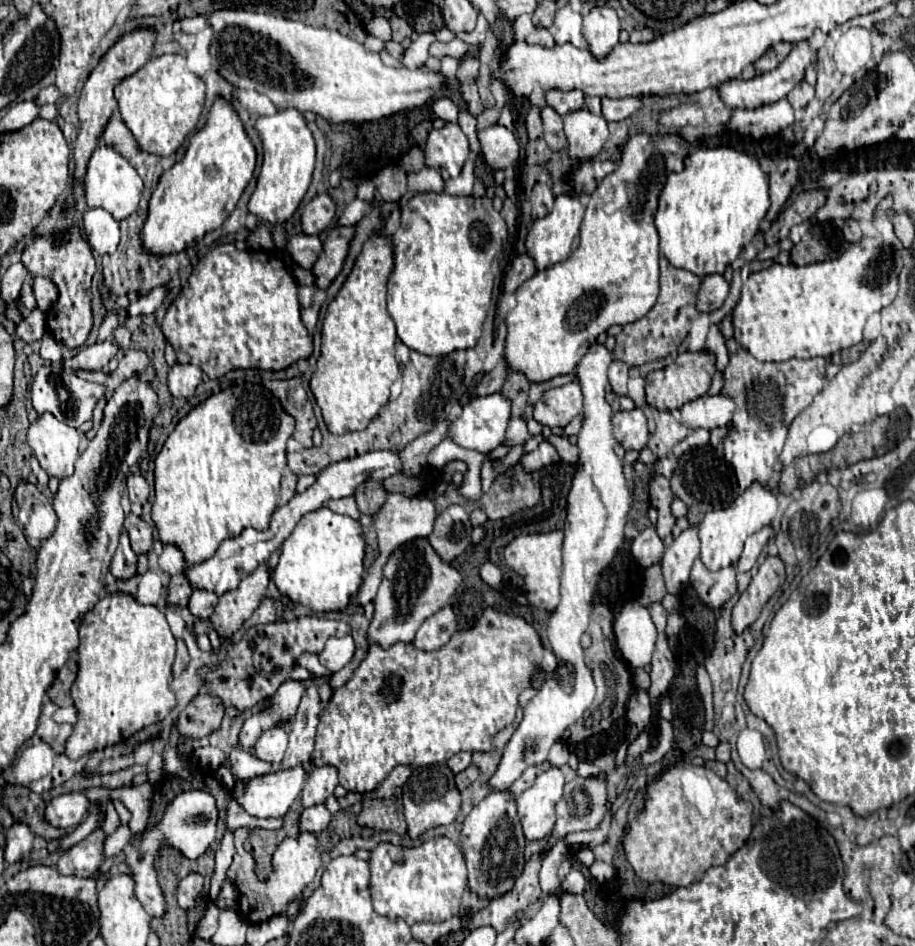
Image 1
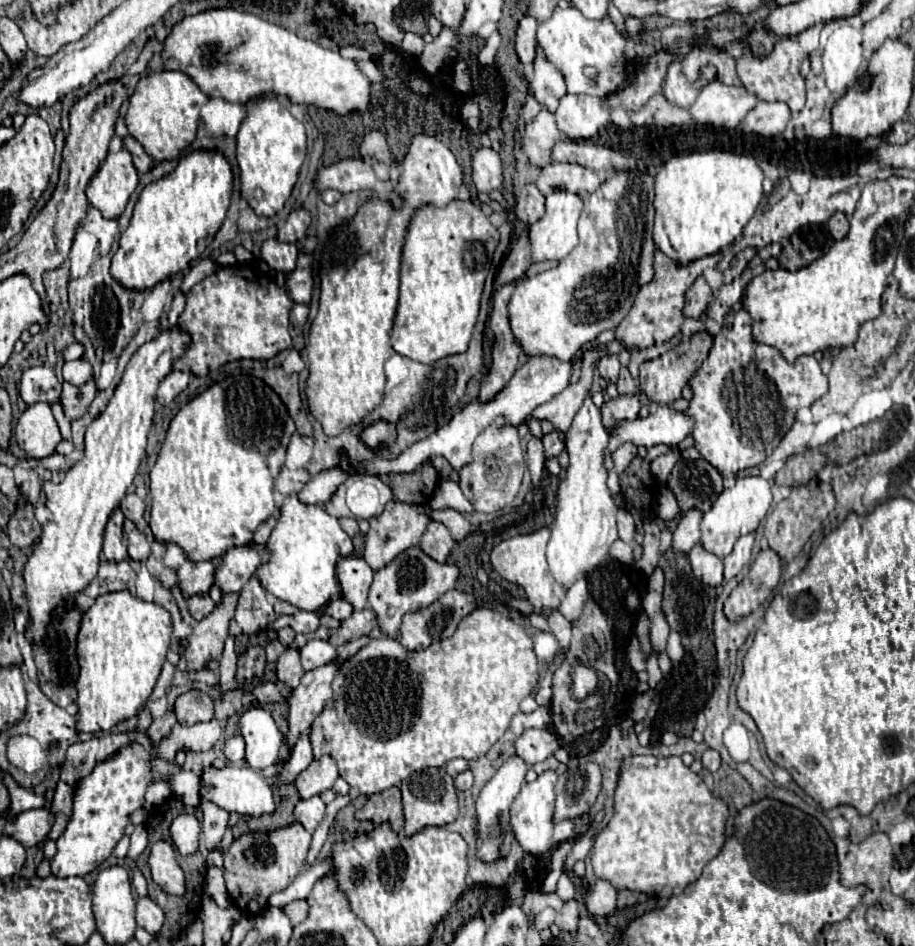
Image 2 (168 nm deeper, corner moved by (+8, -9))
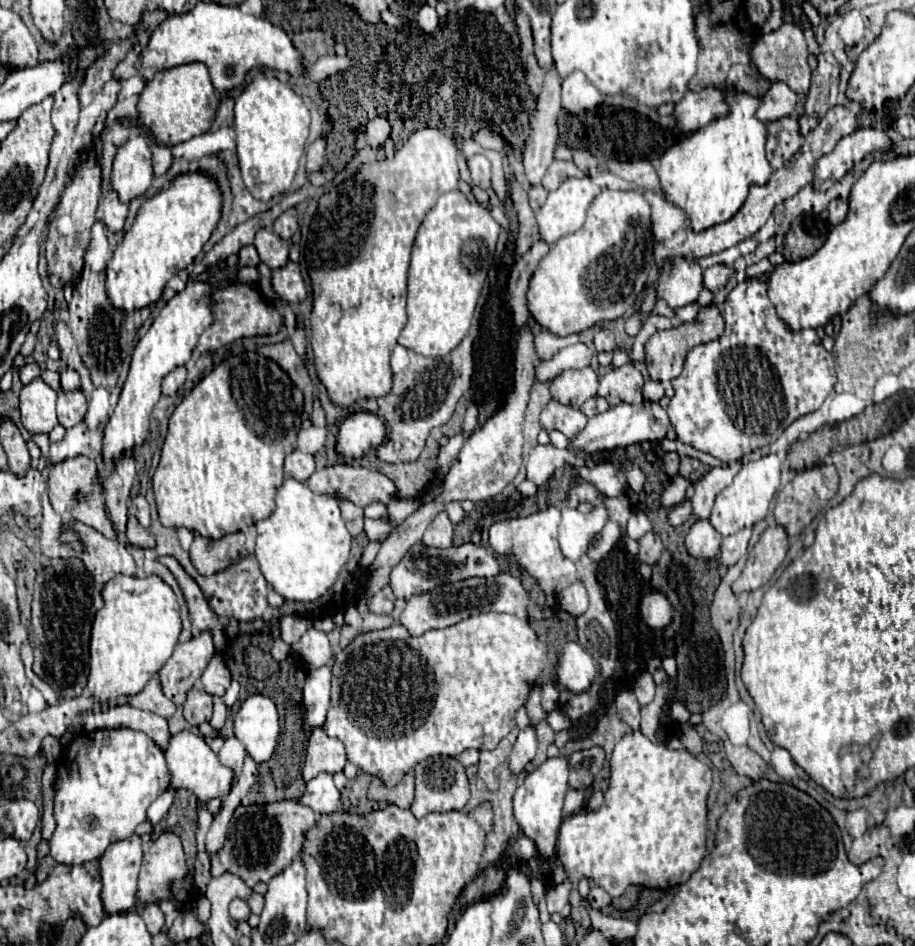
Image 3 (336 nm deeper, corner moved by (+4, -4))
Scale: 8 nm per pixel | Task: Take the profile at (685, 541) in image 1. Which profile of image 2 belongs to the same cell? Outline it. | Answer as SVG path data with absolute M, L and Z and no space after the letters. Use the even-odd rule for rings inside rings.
M690 510L682 520L680 524L676 526L674 530L674 536L672 536L672 550L680 556L680 554L688 554L700 540L698 536L698 526L700 526L700 518L702 514L698 510Z

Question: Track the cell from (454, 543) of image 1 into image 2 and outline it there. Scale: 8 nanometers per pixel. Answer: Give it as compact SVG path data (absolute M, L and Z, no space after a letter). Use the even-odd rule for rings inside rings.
M432 522L432 526L428 526L428 530L424 532L424 538L420 540L420 548L440 564L446 562L446 558L454 546L456 546L456 542L454 542L450 530L440 522Z

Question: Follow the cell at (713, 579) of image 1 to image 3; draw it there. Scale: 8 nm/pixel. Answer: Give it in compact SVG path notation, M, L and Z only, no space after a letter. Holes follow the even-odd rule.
M698 519L686 535L686 549L692 553L692 557L714 559L720 551L720 533L708 519Z

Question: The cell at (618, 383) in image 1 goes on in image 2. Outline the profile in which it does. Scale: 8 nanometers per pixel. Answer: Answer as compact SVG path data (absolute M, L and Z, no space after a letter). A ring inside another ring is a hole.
M610 354L610 356L600 358L598 372L600 372L600 376L602 376L606 382L616 382L616 380L618 380L618 374L620 374L618 356L616 356L616 354Z

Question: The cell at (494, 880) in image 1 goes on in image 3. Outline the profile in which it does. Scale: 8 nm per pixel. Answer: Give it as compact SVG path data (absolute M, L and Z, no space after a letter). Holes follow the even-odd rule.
M528 725L526 729L520 729L514 749L512 749L512 755L510 755L510 769L514 773L520 773L526 767L526 763L530 763L534 759L536 745L538 745L536 729L532 725Z

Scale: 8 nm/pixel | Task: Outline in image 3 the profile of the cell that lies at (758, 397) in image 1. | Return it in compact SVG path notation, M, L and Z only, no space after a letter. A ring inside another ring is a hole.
M758 277L744 279L728 293L722 305L722 317L726 321L724 333L716 341L692 347L686 355L682 373L672 379L674 397L668 405L668 417L684 445L710 453L724 463L732 463L744 457L748 449L760 449L772 443L798 417L814 413L832 391L836 373L834 357L822 347L816 331L792 331L778 317L768 297L768 283Z

